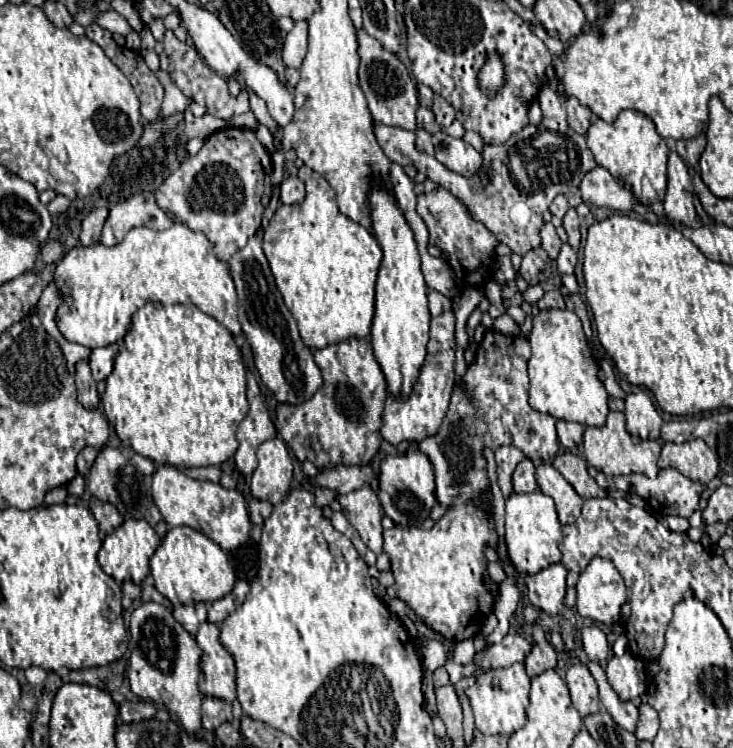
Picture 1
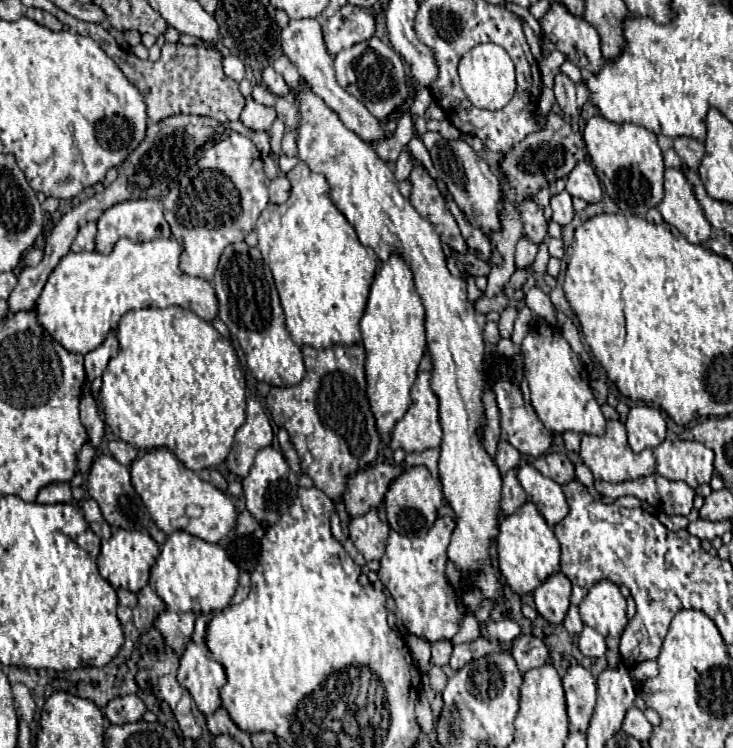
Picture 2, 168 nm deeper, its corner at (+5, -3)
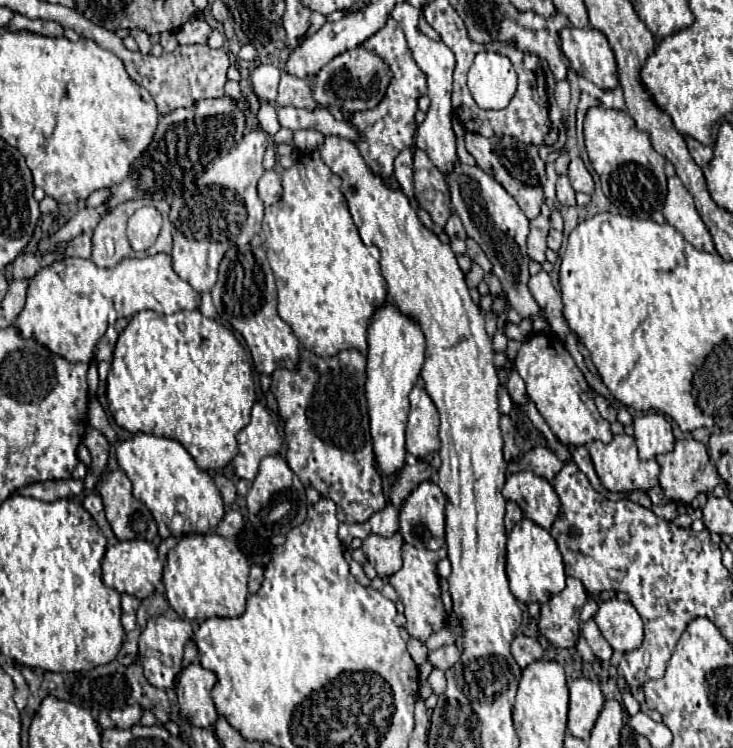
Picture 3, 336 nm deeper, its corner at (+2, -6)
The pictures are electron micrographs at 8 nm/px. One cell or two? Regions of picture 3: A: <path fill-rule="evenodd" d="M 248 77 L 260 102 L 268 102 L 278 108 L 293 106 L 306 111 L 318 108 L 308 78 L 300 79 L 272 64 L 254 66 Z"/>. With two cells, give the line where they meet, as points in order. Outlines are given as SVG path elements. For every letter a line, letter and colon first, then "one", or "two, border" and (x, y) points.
A: two, border (281, 68), (279, 70), (275, 104)

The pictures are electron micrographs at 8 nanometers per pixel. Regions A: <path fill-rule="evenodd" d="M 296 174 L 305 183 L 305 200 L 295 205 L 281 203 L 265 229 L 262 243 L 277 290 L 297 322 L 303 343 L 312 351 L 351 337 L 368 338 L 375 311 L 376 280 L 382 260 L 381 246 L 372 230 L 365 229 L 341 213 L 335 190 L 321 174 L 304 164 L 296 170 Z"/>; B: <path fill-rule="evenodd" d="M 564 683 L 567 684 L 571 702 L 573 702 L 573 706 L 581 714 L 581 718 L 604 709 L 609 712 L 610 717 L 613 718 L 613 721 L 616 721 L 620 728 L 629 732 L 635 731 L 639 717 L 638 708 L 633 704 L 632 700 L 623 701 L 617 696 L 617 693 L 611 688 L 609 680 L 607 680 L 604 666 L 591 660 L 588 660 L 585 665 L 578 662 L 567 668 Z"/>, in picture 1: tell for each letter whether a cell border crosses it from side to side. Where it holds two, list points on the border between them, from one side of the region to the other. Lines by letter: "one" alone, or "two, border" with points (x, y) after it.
A: one
B: two, border (585, 664), (596, 683), (598, 698), (602, 708)

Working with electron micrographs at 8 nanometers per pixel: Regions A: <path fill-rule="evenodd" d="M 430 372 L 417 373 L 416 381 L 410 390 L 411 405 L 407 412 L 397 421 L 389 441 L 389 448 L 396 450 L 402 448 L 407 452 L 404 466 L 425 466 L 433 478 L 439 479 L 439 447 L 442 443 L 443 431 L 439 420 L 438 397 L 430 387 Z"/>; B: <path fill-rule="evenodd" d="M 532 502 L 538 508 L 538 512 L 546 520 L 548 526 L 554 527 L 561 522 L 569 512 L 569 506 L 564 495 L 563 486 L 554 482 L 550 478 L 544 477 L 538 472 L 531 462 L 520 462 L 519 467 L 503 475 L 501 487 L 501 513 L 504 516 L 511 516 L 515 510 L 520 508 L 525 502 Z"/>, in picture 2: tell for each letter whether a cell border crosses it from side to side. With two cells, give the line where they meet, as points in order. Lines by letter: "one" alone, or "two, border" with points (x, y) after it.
A: two, border (438, 449), (427, 448), (408, 453)
B: two, border (517, 469), (515, 477), (527, 500)

